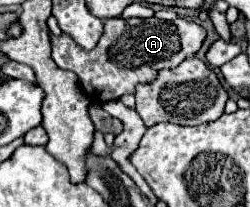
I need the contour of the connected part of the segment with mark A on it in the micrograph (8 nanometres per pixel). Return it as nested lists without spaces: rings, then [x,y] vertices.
[[[105,19],[103,21],[103,35],[95,49],[85,51],[81,49],[73,37],[67,33],[61,33],[59,37],[51,33],[51,45],[53,45],[53,61],[61,69],[73,71],[83,91],[99,103],[119,99],[125,93],[135,93],[137,83],[141,81],[153,81],[153,77],[169,67],[177,67],[187,57],[193,57],[203,41],[205,41],[205,29],[197,23],[175,19],[175,21],[161,21],[161,19]]]

